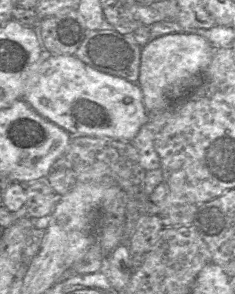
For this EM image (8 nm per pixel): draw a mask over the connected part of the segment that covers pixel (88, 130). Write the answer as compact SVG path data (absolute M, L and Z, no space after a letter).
M43 53L27 80L22 99L71 136L131 141L148 122L148 112L137 83L98 71L74 55Z

